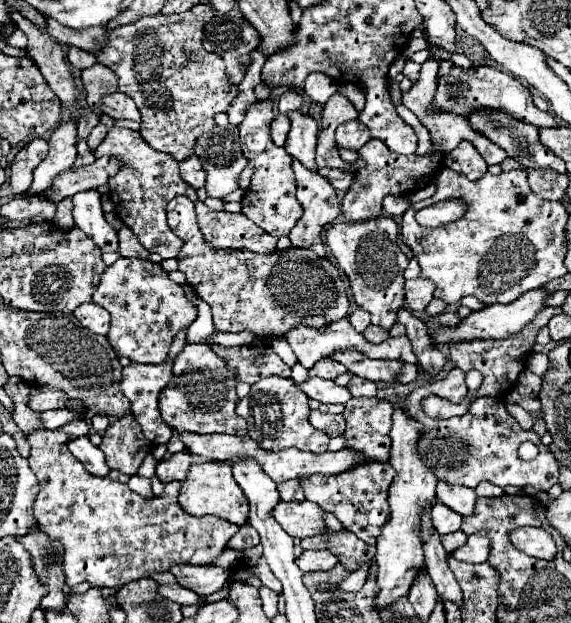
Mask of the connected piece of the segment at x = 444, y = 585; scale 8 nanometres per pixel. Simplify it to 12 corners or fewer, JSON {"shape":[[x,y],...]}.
{"shape":[[438,531],[422,543],[440,599],[460,605],[460,587],[446,563]]}

